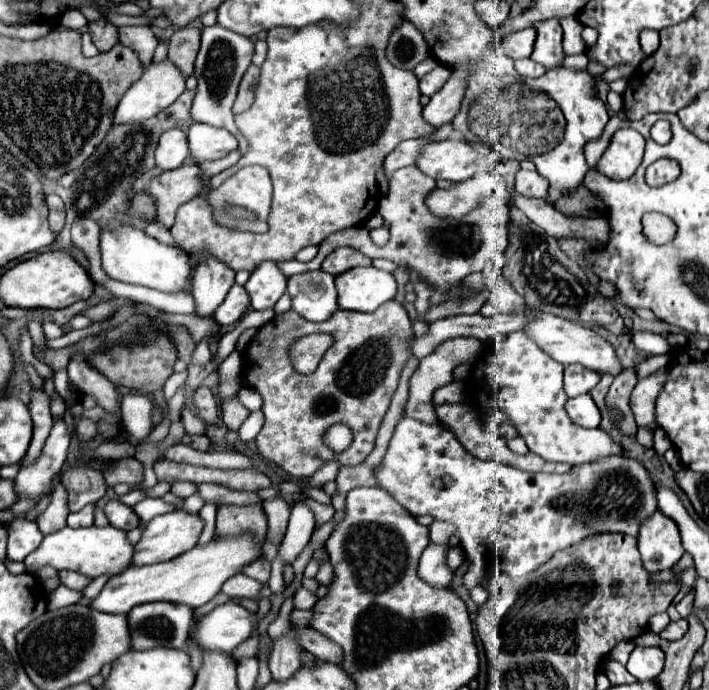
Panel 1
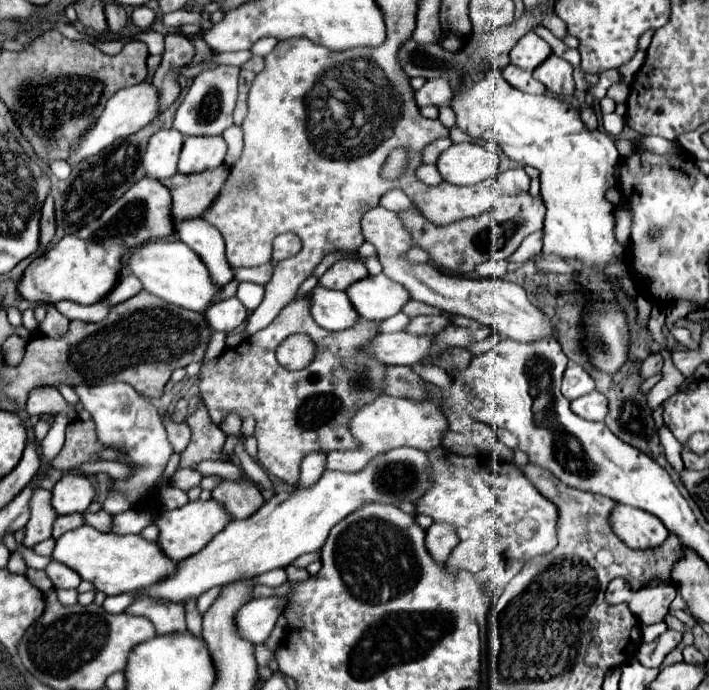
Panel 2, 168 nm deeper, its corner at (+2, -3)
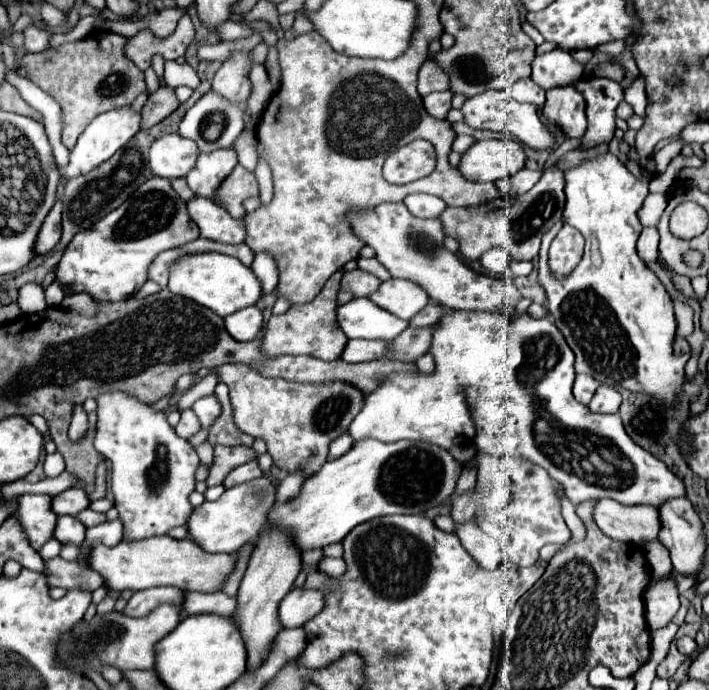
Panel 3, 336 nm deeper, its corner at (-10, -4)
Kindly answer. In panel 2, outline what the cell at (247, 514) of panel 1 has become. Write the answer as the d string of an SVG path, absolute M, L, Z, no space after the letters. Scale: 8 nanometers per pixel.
M224 479L212 491L212 499L222 503L234 521L250 517L252 513L256 513L256 509L260 509L264 505L262 493L250 479L240 481L240 483Z

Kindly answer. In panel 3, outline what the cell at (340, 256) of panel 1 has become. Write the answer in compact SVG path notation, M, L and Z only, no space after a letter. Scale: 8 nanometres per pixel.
M360 268L346 272L340 284L340 294L338 294L338 304L350 302L352 298L360 298L360 296L368 296L374 294L380 286L380 280Z

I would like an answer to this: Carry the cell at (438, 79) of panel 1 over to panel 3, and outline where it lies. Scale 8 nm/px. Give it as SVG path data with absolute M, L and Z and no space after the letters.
M432 92L424 96L424 108L426 112L436 120L446 120L446 114L452 108L452 92Z

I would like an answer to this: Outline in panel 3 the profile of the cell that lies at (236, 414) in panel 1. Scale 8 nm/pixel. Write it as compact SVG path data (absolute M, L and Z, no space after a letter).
M216 446L214 448L214 464L210 466L210 476L206 478L208 486L218 486L224 482L224 478L238 468L240 464L248 462L250 458L256 458L252 448L246 446L236 446L236 448L228 448L228 446Z

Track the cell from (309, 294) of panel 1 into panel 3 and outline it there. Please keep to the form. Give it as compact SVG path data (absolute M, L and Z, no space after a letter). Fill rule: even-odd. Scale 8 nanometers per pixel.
M354 298L348 304L338 308L338 324L348 338L362 340L394 340L402 330L408 328L408 322L396 318L388 310L376 306L370 298ZM398 332L398 334L384 334Z

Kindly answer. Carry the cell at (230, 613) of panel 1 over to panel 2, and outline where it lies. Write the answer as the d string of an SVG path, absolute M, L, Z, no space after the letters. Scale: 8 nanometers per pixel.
M282 597L252 599L252 601L244 603L234 615L236 633L254 645L264 643L276 623L276 619L280 617L284 603L286 601Z

